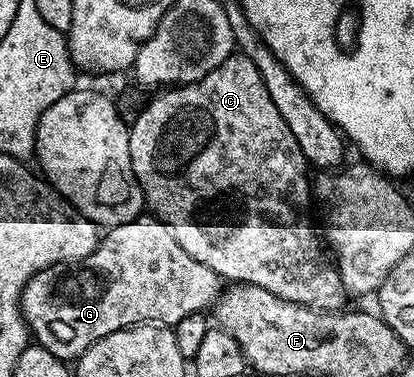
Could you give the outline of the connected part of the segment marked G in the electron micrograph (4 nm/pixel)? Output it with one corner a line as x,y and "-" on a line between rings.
140,217
110,228
100,238
97,249
78,263
38,271
25,285
19,307
28,332
38,346
49,349
53,357
75,361
85,353
85,349
89,349
89,345
101,341
101,337
109,337
109,333
140,325
173,325
181,321
181,317
202,312
206,303
207,306
214,304
224,286
224,280
213,273
213,269
189,257
189,253
177,245
177,237
173,237
160,219

